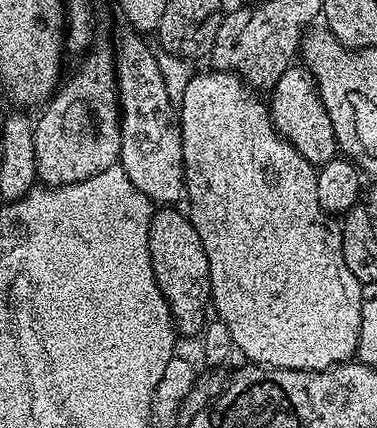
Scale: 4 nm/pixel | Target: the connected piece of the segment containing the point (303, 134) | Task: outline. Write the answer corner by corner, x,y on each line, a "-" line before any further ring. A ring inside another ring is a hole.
293,63
286,71
282,71
282,79
270,91
272,101
267,102
268,112
272,115
272,125
281,137
286,138
314,166
330,163
338,155
334,127
330,123
330,115
326,115
326,107
316,90
316,78
303,64

